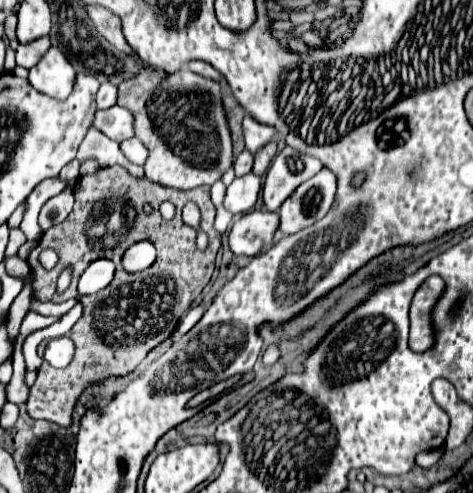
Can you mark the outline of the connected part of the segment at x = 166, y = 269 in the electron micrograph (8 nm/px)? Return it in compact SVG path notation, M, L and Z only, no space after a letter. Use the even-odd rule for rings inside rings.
M121 165L103 167L93 175L81 175L73 187L75 193L75 207L71 215L51 227L39 241L39 245L29 253L27 263L33 271L33 297L37 301L51 301L61 303L65 299L77 297L77 281L81 273L93 263L95 259L111 259L117 267L113 281L99 293L83 295L83 315L67 333L69 339L75 343L73 361L65 369L53 369L47 361L37 371L37 381L29 389L27 399L27 413L33 419L45 419L59 427L73 425L73 409L81 397L81 393L91 385L105 381L109 377L123 377L131 373L145 355L163 343L177 321L185 311L189 311L191 303L199 297L203 287L209 283L213 269L215 269L215 255L221 247L221 237L213 229L215 219L215 205L209 197L209 187L197 187L191 191L175 191L171 187L161 187L151 183L149 179L137 179L129 175L129 171ZM163 201L171 201L177 207L177 213L171 221L165 221L159 213L159 205ZM187 201L195 201L201 209L201 229L209 237L209 245L205 251L199 251L195 245L197 231L183 223L181 209ZM149 203L153 213L145 215L143 205ZM137 241L151 241L157 247L157 259L147 271L127 273L123 269L123 255L125 251ZM43 249L57 249L59 263L55 269L45 271L37 257ZM73 267L71 285L69 289L59 295L57 293L57 279L61 269Z

